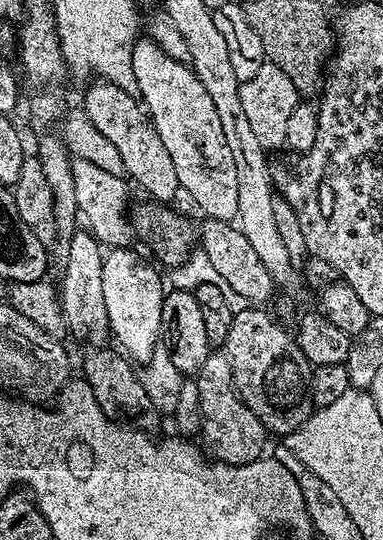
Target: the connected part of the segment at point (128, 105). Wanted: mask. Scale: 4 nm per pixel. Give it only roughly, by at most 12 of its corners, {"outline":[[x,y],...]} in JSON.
{"outline":[[100,79],[84,115],[126,173],[172,203],[177,168],[142,103]]}

